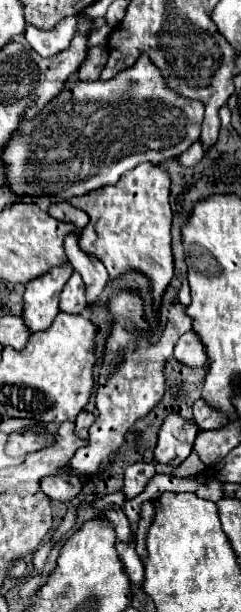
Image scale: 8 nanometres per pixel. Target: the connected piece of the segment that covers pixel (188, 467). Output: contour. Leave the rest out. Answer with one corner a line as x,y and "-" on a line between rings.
193,451
187,459
176,467
168,464
155,464
157,474
168,474
176,477
194,476
200,473
204,468
205,465
200,461
198,455

